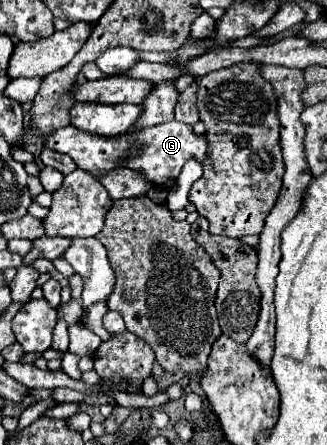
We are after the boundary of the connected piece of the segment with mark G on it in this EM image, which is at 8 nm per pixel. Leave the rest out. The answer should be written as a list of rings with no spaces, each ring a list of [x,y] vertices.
[[[168,121],[160,123],[158,127],[146,127],[134,133],[124,133],[114,139],[98,137],[96,133],[86,133],[74,127],[64,127],[54,131],[50,137],[44,137],[44,147],[70,155],[80,169],[88,171],[96,179],[118,167],[128,167],[132,171],[142,173],[146,181],[150,181],[160,189],[170,189],[172,185],[176,185],[176,179],[188,159],[196,159],[202,163],[208,155],[206,135],[196,135],[192,125],[178,121]]]

